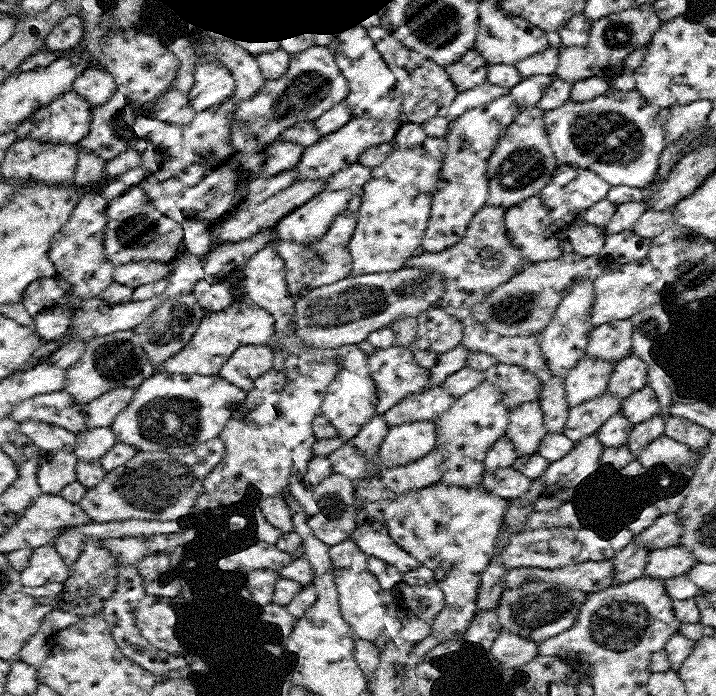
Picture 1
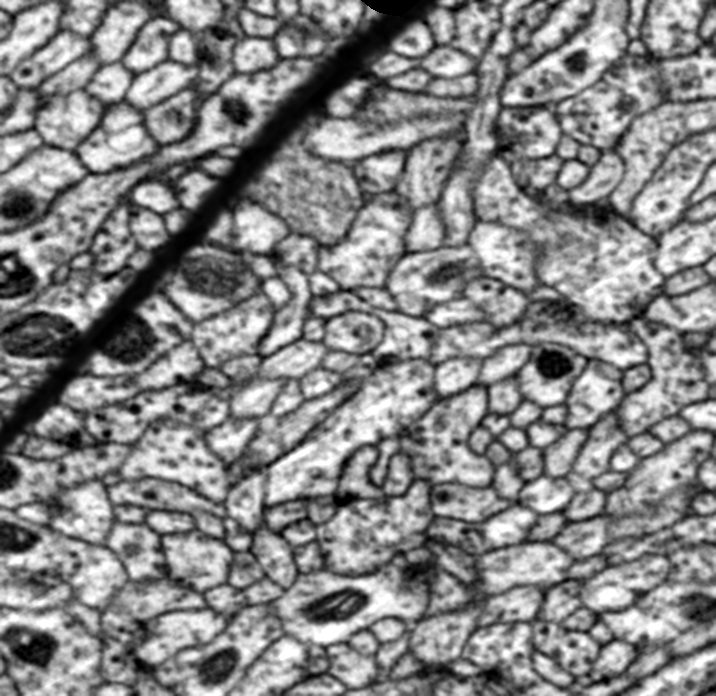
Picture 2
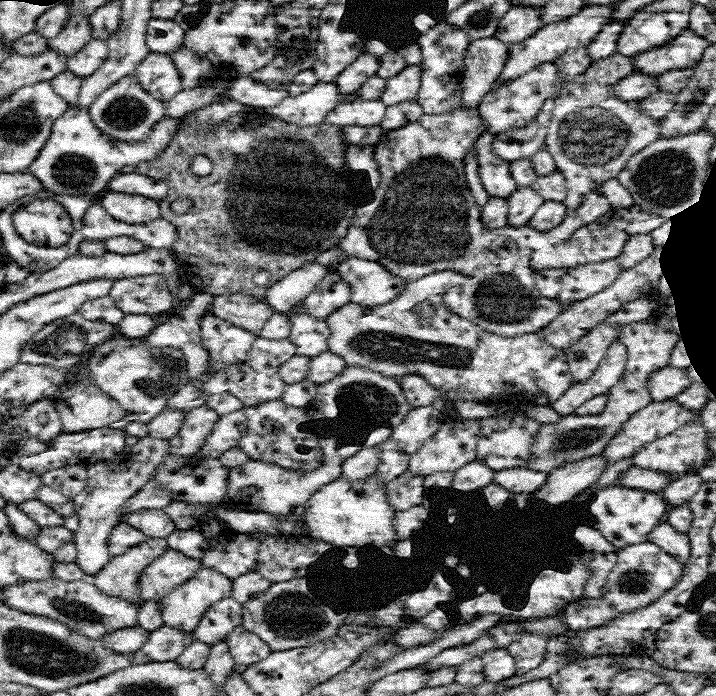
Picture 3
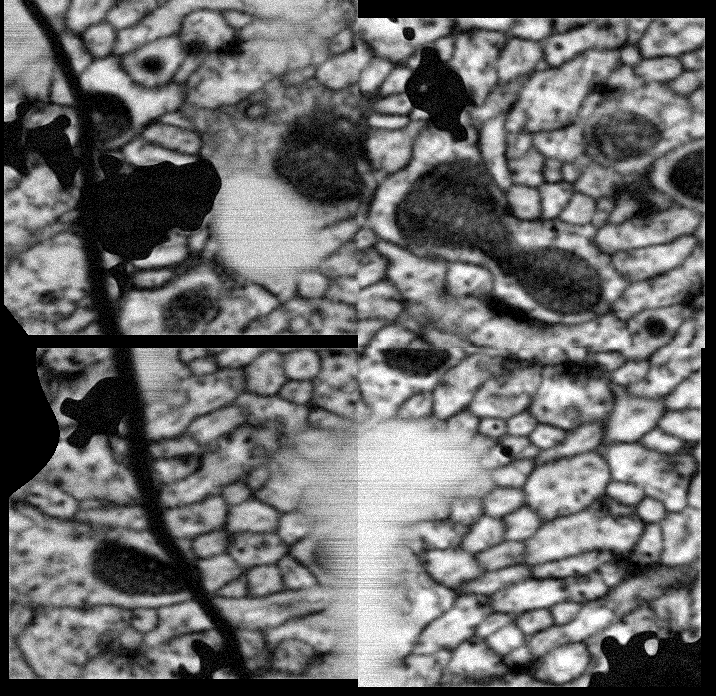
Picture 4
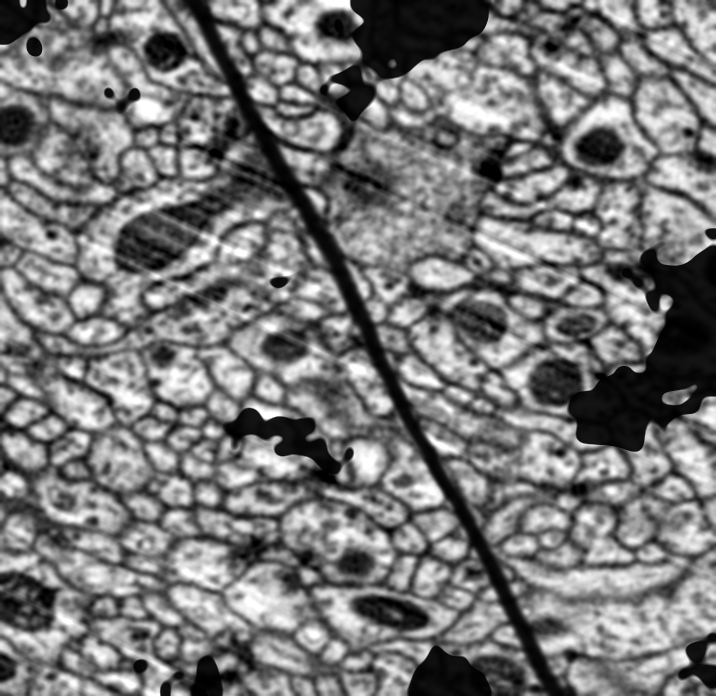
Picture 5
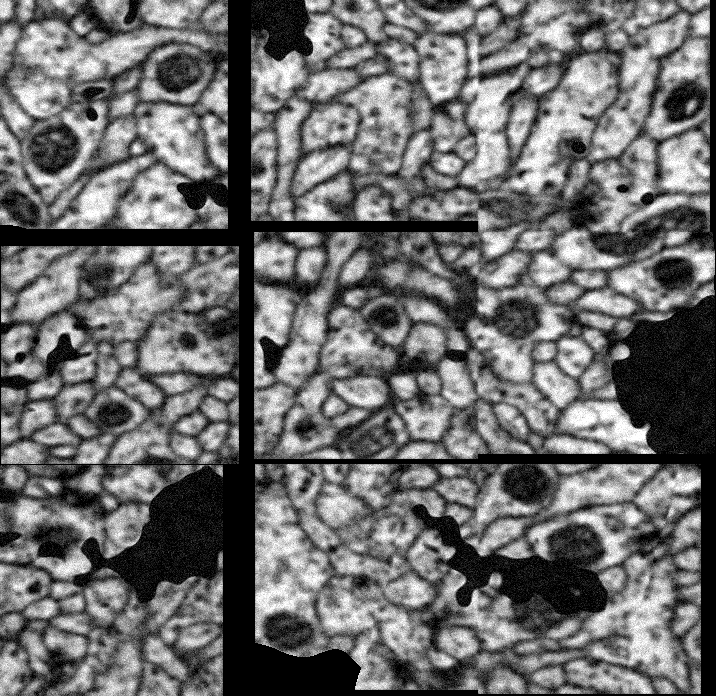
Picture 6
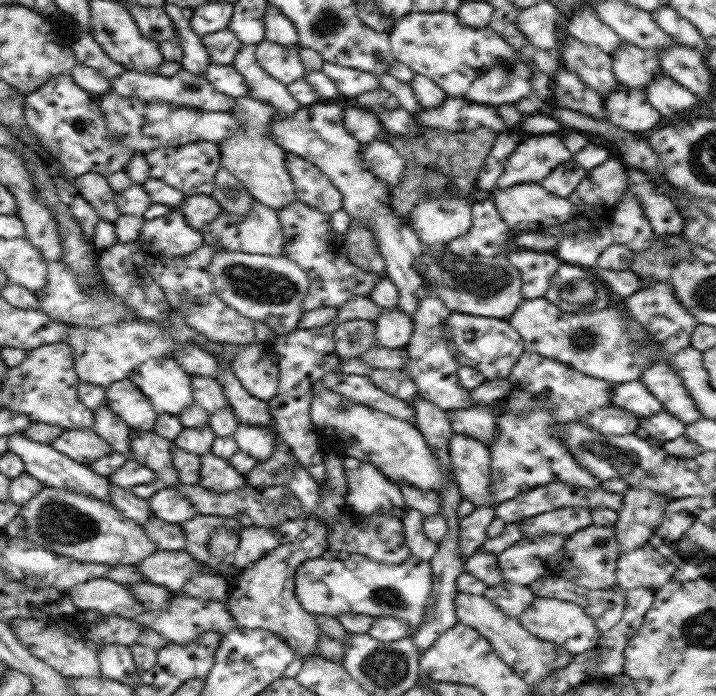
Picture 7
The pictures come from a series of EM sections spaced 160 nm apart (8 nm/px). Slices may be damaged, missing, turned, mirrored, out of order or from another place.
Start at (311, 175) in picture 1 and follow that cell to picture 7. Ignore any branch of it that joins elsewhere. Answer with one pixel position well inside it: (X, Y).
(350, 82)

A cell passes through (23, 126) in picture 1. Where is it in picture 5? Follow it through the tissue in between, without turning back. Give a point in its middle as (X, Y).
(622, 79)

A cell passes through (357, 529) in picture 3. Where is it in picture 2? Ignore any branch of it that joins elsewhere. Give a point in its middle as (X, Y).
(436, 445)

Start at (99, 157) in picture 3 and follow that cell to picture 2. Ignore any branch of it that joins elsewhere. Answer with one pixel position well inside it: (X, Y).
(122, 139)

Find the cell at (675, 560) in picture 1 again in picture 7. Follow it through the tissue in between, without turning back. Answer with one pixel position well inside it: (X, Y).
(171, 569)

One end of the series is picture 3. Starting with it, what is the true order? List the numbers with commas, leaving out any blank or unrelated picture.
3, 4, 5, 2, 7, 6, 1

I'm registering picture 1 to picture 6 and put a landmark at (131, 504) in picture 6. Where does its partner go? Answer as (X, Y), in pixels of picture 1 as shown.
(674, 99)

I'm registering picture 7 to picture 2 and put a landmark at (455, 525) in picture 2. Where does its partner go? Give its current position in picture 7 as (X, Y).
(283, 533)

